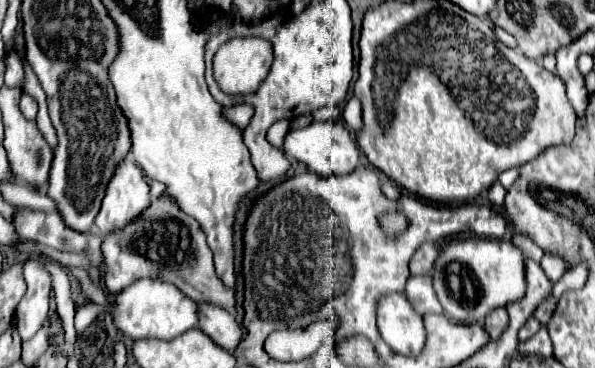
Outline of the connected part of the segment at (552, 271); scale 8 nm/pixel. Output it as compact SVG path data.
M546 254L542 258L542 268L550 278L550 282L556 282L568 270L568 262L564 262L558 254Z

